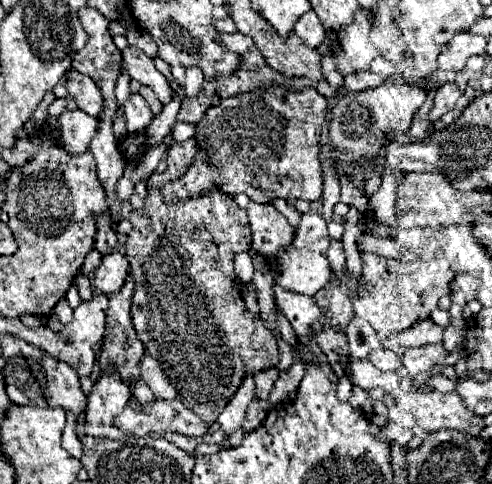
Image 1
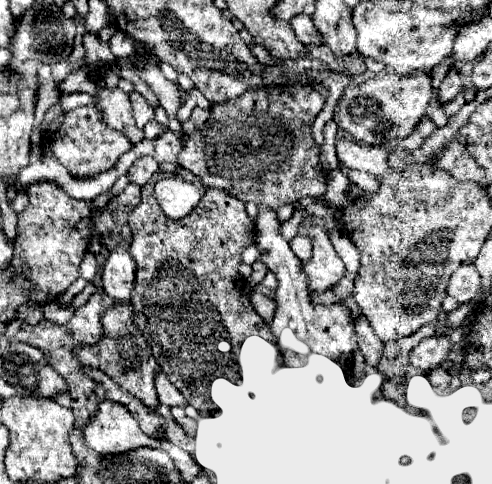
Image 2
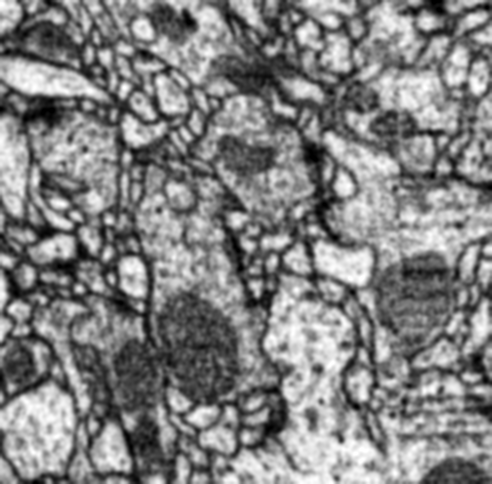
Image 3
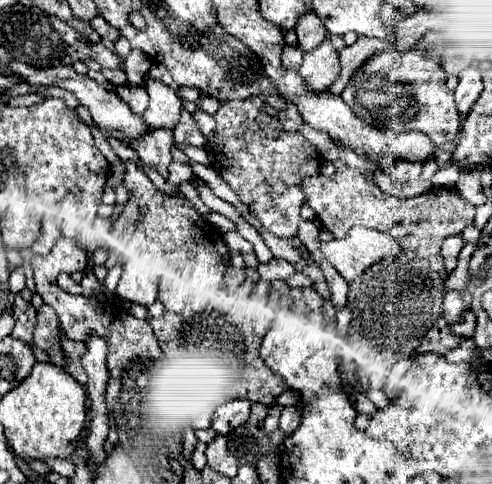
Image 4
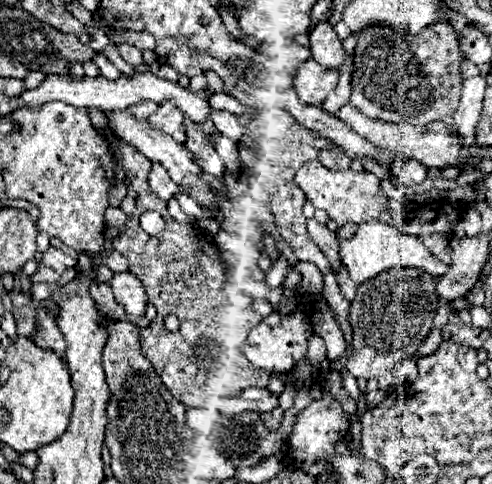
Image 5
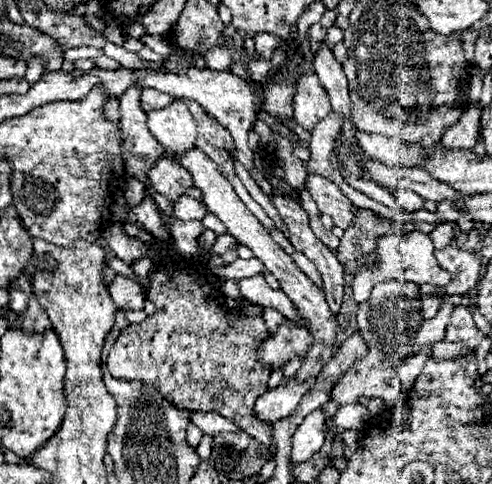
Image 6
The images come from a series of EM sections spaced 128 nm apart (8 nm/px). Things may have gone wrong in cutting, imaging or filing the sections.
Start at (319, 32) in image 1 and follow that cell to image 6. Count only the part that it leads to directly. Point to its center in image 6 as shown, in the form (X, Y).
(332, 75)

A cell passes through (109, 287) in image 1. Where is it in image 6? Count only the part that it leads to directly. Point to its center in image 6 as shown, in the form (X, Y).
(126, 293)

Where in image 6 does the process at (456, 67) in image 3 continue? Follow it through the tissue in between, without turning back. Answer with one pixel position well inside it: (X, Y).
(487, 52)

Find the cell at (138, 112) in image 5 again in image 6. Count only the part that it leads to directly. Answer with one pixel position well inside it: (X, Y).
(152, 101)

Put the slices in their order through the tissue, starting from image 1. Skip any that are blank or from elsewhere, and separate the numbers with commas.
1, 2, 3, 4, 5, 6

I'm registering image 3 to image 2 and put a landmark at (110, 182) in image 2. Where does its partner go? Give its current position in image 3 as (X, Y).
(113, 179)

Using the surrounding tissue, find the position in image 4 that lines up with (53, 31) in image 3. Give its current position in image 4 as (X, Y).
(44, 31)

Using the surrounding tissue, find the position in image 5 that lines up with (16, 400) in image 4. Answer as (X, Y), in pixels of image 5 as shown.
(8, 403)

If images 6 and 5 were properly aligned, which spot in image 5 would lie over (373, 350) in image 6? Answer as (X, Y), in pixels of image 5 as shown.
(370, 348)

